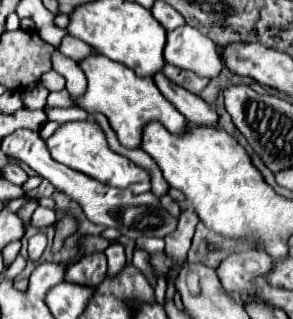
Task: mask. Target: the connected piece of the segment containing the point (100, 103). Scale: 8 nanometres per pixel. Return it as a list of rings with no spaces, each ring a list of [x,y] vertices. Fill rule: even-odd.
[[[100,53],[88,55],[84,61],[78,63],[78,67],[84,71],[88,85],[86,93],[74,99],[74,105],[84,109],[88,115],[102,113],[124,147],[138,147],[142,129],[150,121],[160,121],[172,133],[184,133],[186,117],[178,109],[174,109],[174,105],[168,99],[162,97],[160,89],[154,85],[152,79],[138,77],[132,69],[124,67],[122,63],[110,61]]]

